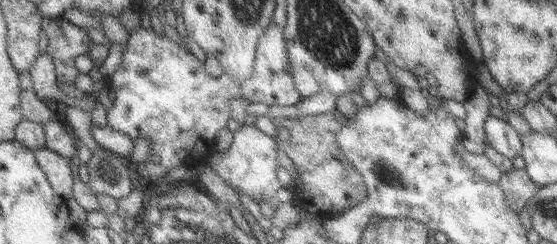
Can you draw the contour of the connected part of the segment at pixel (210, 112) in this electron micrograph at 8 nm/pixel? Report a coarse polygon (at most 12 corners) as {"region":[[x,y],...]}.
{"region":[[273,20],[247,80],[164,34],[129,33],[107,127],[168,171],[214,152],[228,103],[292,106]]}

